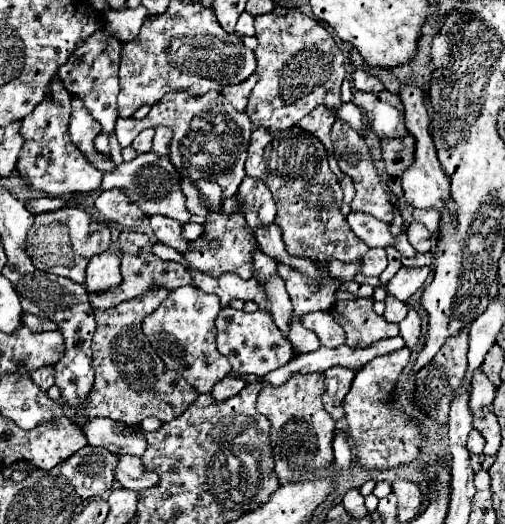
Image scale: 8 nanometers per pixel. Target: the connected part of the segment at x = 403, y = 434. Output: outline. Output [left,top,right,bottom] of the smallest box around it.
[344,347,420,469]

